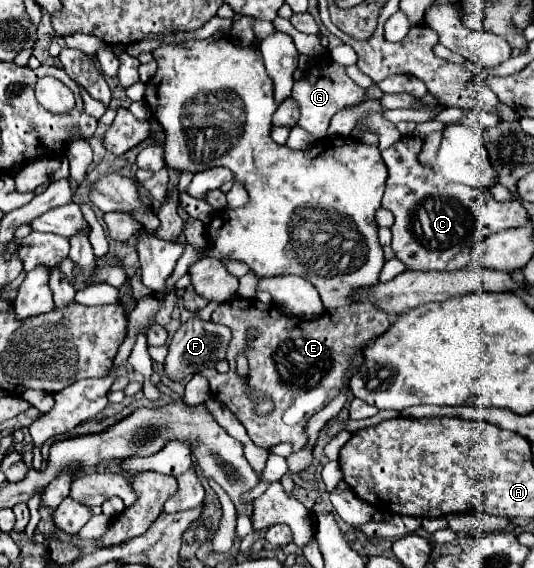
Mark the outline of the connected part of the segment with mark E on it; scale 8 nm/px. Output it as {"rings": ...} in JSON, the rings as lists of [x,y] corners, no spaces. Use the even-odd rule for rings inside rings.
{"rings":[[[234,298],[226,304],[220,304],[212,312],[212,322],[224,324],[232,330],[232,340],[228,348],[230,370],[218,374],[214,368],[204,370],[202,376],[210,382],[210,392],[222,404],[226,404],[238,422],[246,428],[252,442],[260,448],[272,448],[280,442],[292,442],[294,452],[298,452],[306,442],[306,424],[308,418],[320,412],[332,396],[338,396],[348,380],[348,370],[352,366],[352,356],[362,344],[370,342],[374,336],[380,336],[388,330],[390,320],[376,302],[358,302],[334,312],[324,312],[320,318],[304,320],[294,316],[280,314],[274,306],[262,304],[256,298]],[[258,328],[258,338],[246,344],[246,330]],[[240,352],[248,354],[250,376],[248,380],[236,374],[236,356]],[[256,388],[274,400],[274,412],[268,416],[256,416],[254,402],[248,396],[248,390]]]}

